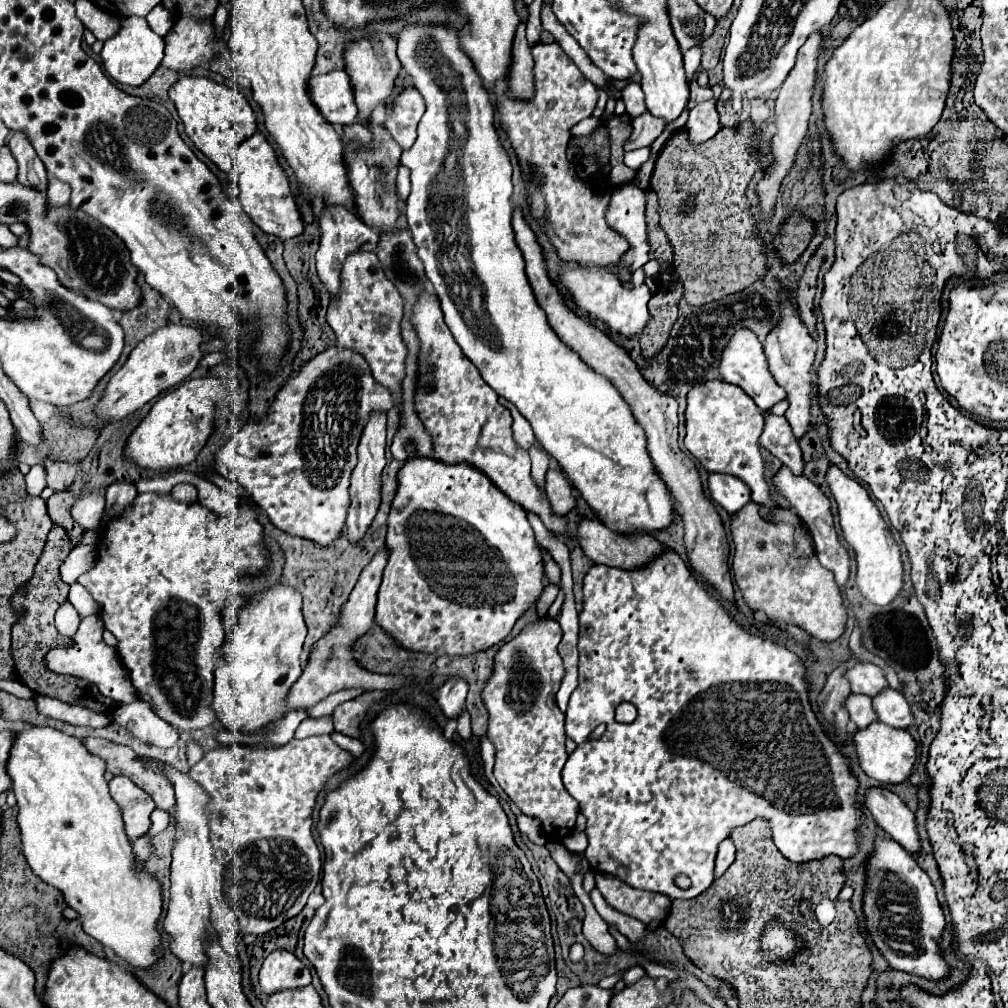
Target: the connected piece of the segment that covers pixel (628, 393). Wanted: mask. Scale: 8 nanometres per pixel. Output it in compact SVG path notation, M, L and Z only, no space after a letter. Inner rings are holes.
M520 208L514 210L512 226L514 226L514 234L516 234L516 244L520 246L522 256L526 260L526 276L530 280L530 286L534 290L534 296L536 296L540 308L548 316L548 324L558 334L558 338L580 356L580 360L588 368L606 376L612 382L612 386L620 392L620 396L632 408L636 422L644 428L646 448L648 448L648 454L652 458L652 464L654 464L658 476L664 480L664 484L666 484L670 496L674 498L678 512L682 516L684 546L686 546L686 554L688 554L688 560L690 560L694 572L700 574L706 580L706 584L712 586L726 602L734 602L734 588L732 588L732 578L730 578L730 570L728 570L728 552L730 550L728 550L728 542L726 542L726 532L724 532L722 520L720 520L714 504L702 492L702 482L700 482L700 474L698 474L696 464L678 448L678 416L676 416L678 404L676 404L676 400L672 396L656 392L642 378L640 370L636 368L634 360L630 358L630 354L624 348L614 344L604 332L600 332L598 328L594 328L586 320L578 318L574 312L570 312L564 306L560 292L556 290L556 286L548 278L546 264L542 260L542 248L538 246L536 236L530 230L530 226L524 222Z

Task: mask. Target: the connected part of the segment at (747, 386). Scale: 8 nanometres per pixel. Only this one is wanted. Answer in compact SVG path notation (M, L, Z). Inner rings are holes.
M742 328L740 332L736 332L736 336L732 336L732 340L728 340L728 344L724 346L722 358L720 358L720 376L730 384L740 386L756 402L756 406L760 410L768 410L778 400L786 398L786 392L776 384L776 380L768 372L768 364L766 364L764 352L762 352L762 344L752 330Z

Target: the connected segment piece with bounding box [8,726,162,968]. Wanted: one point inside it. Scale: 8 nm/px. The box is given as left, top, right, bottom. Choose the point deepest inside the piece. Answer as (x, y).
(72, 834)

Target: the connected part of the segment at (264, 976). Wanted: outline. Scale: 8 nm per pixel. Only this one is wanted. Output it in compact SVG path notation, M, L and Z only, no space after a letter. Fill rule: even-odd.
M274 950L260 968L260 986L266 996L312 984L310 968L288 950Z

